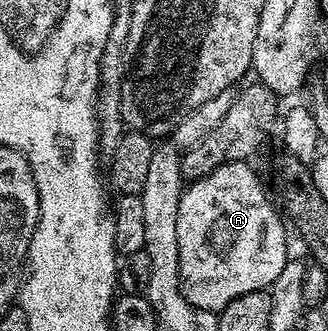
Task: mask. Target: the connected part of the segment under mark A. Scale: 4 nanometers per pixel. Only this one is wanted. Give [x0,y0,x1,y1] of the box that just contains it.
[177,160,288,314]

